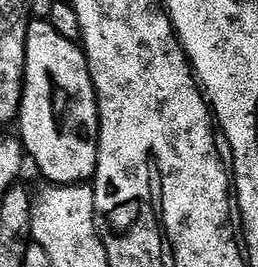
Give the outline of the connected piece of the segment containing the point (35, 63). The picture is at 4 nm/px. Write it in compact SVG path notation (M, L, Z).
M32 21L28 25L28 40L26 41L26 65L24 66L24 96L20 106L20 117L18 120L19 138L23 142L25 152L36 162L36 167L48 178L47 182L52 185L80 185L91 180L96 173L96 162L98 161L98 145L100 144L100 107L96 103L96 90L92 84L92 74L88 71L88 60L84 58L83 50L76 47L64 35L59 35L52 28L53 24L48 21Z

